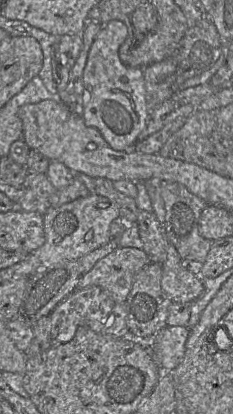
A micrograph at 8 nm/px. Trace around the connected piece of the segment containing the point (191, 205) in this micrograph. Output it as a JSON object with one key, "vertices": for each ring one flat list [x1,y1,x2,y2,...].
{"vertices":[[160,181,158,183,165,207,163,228,167,240,176,248,182,259,203,263,213,241,204,238,199,233,199,218,208,204,177,182]]}

